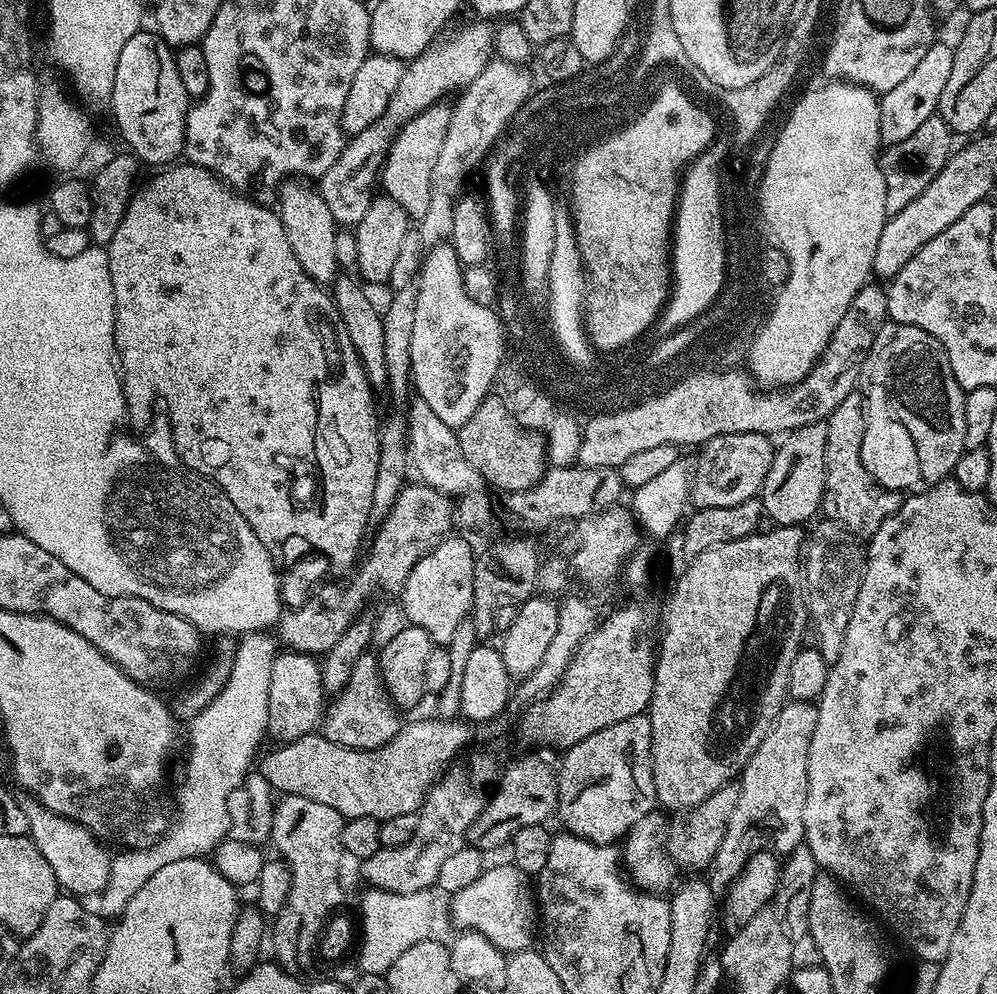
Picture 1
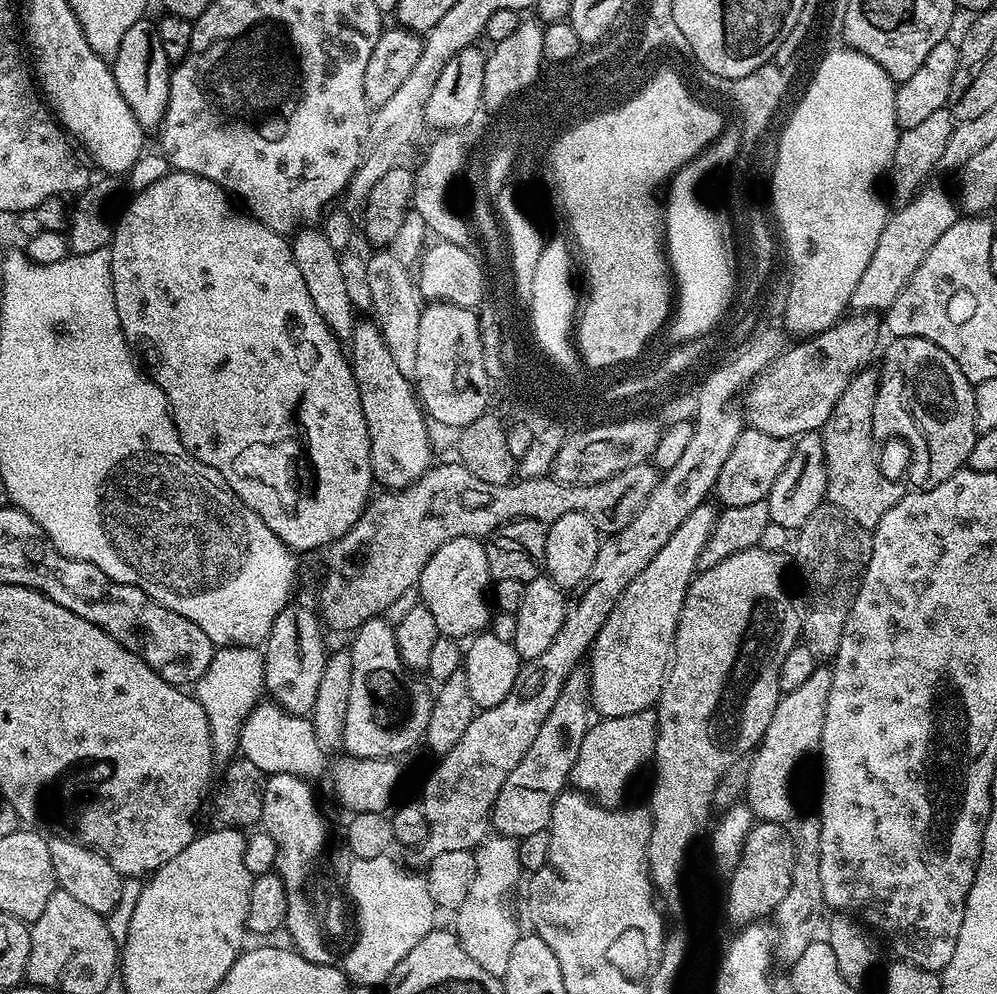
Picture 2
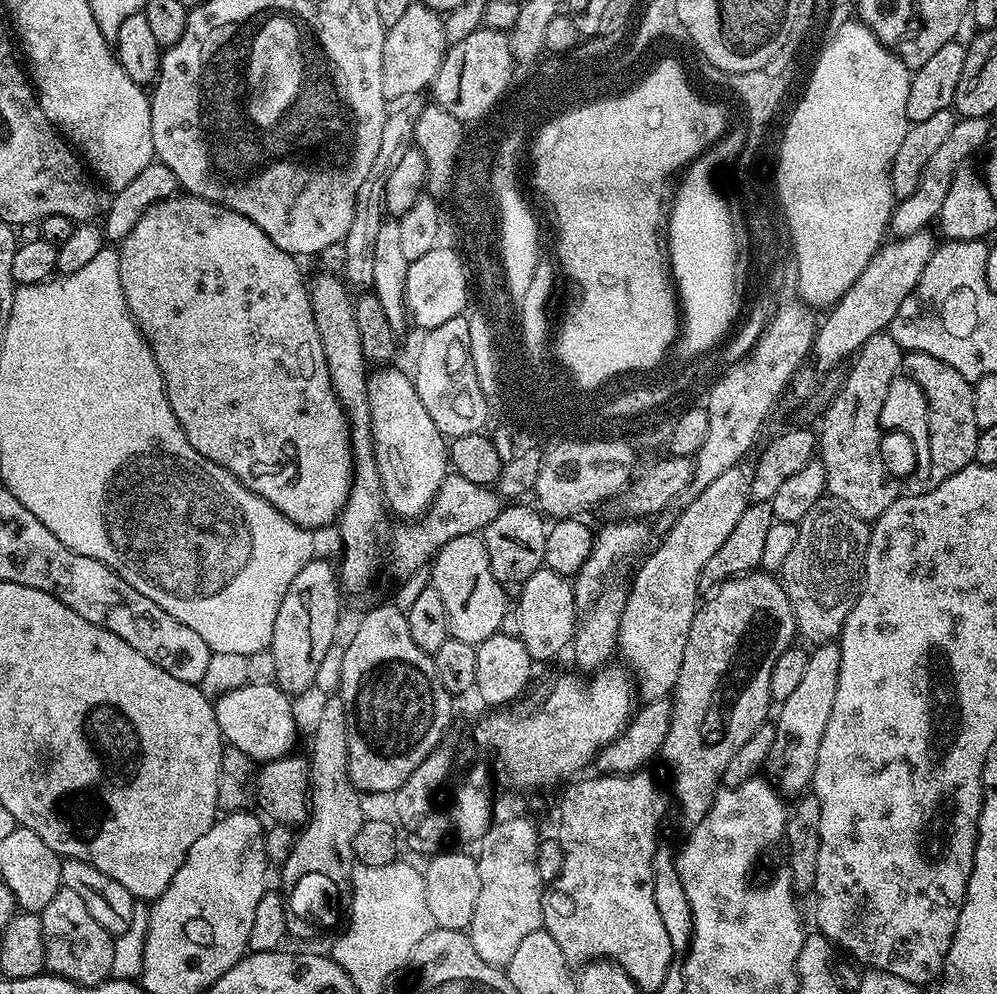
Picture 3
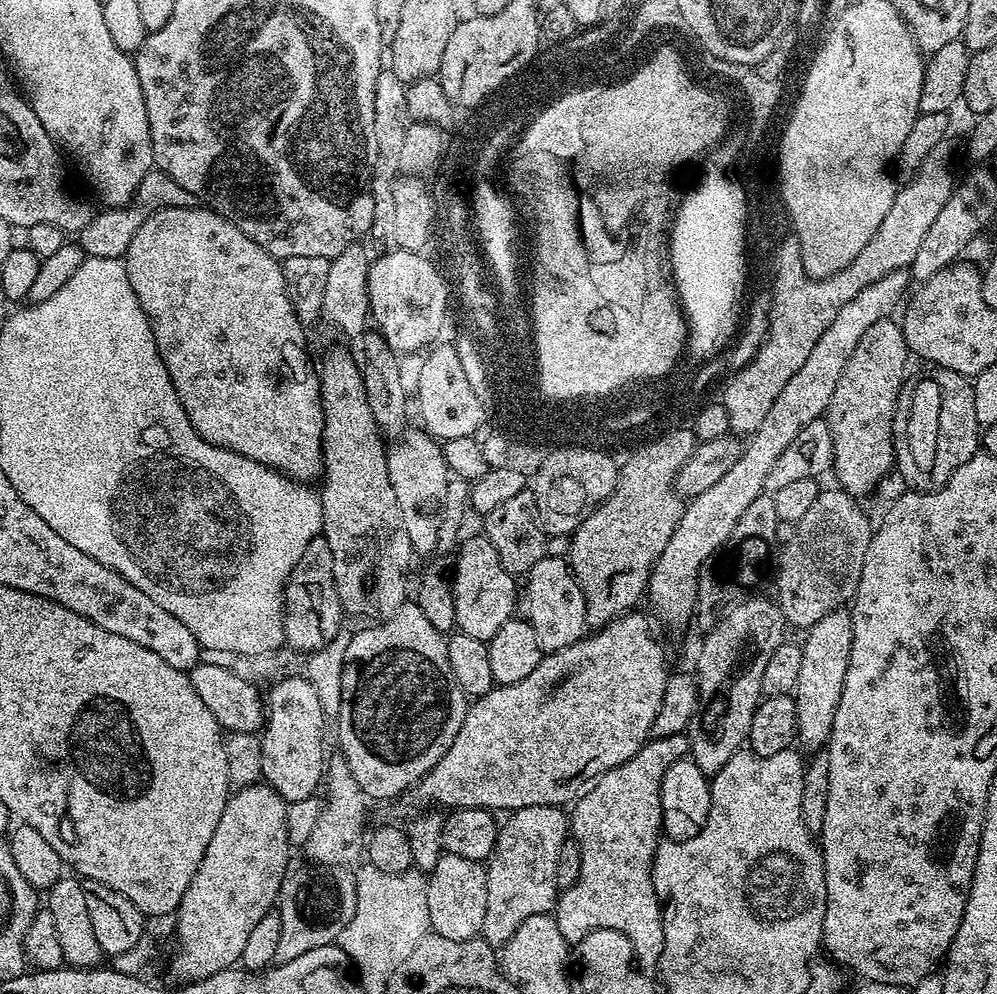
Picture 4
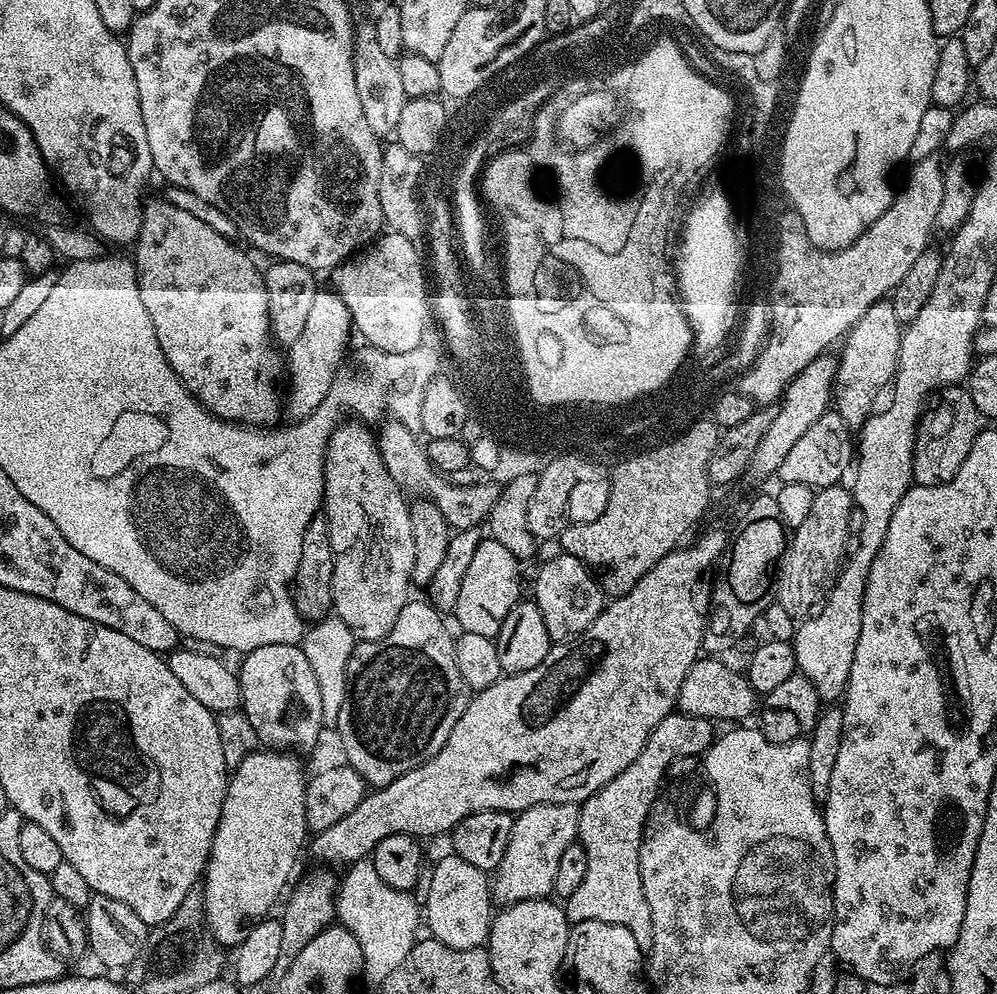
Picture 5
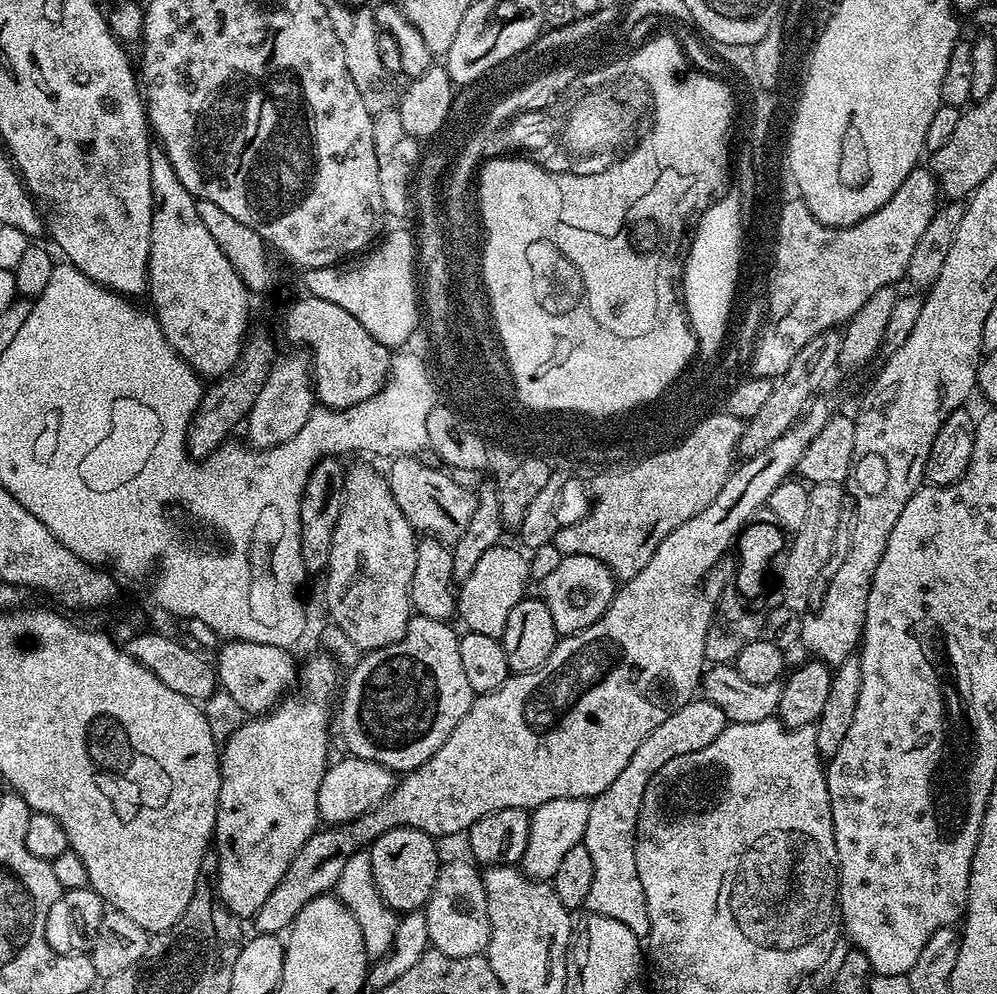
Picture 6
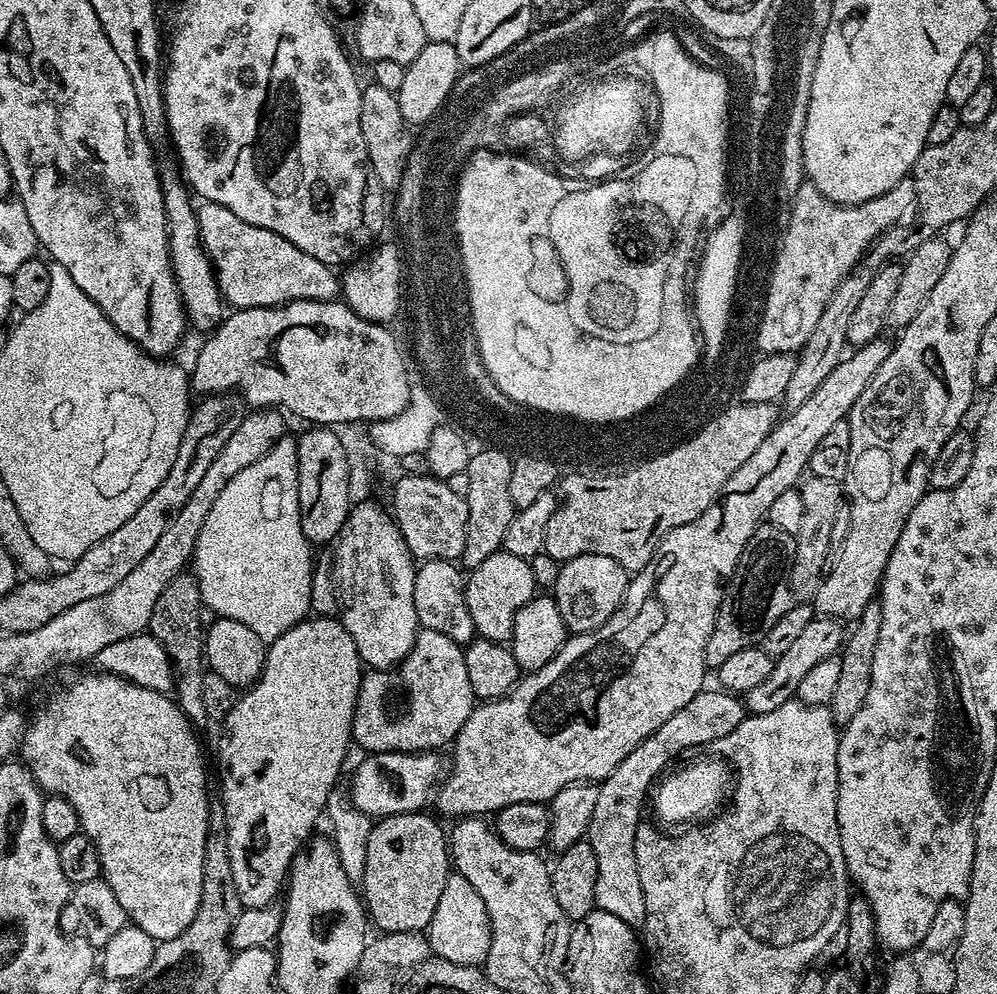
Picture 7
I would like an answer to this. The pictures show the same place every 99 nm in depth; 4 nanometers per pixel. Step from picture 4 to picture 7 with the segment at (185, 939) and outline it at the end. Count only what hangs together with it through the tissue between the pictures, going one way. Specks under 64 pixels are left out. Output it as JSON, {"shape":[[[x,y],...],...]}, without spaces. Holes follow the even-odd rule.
{"shape":[[[305,618],[267,645],[260,679],[235,701],[224,717],[218,800],[224,805],[234,890],[245,907],[253,907],[259,901],[257,894],[252,892],[252,884],[260,884],[270,898],[275,897],[272,895],[279,888],[281,891],[285,887],[292,859],[313,835],[316,819],[325,815],[330,794],[337,787],[336,779],[340,771],[345,771],[350,755],[348,744],[353,743],[352,719],[361,675],[358,646],[354,646],[354,638],[350,638],[339,619]]]}

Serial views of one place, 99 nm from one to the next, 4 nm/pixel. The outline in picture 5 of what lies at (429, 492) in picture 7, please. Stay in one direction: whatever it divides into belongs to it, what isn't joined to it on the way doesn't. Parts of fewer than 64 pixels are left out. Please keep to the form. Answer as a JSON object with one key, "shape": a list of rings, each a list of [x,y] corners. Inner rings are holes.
{"shape":[[[388,418],[379,425],[378,443],[382,462],[386,462],[386,470],[390,470],[390,478],[405,493],[415,494],[417,497],[434,502],[438,510],[442,510],[442,518],[453,530],[461,532],[467,528],[480,528],[487,521],[490,510],[494,510],[494,502],[498,502],[501,485],[482,484],[475,482],[469,488],[456,486],[451,479],[445,478],[436,471],[430,462],[428,449],[422,443],[421,437],[415,431],[405,426],[401,421]]]}

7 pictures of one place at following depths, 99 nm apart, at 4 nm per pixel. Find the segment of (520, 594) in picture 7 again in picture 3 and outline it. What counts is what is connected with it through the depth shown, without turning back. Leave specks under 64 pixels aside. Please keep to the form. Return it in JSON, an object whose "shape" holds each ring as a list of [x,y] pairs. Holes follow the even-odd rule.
{"shape":[[[479,535],[450,538],[450,542],[436,552],[430,567],[431,587],[438,590],[446,606],[449,636],[478,645],[501,631],[503,624],[500,623],[510,612],[510,600],[508,604],[504,597],[505,585],[494,578],[494,570],[490,570],[490,554],[486,554],[486,546]]]}

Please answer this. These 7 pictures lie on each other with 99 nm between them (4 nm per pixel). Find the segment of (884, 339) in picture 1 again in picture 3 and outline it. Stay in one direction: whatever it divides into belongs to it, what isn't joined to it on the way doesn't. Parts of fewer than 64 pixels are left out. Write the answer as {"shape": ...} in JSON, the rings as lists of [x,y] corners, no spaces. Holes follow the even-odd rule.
{"shape":[[[904,352],[903,367],[906,369],[907,375],[911,376],[914,382],[918,382],[918,386],[922,386],[922,394],[926,398],[928,429],[930,430],[930,466],[932,467],[930,480],[933,485],[937,485],[946,478],[950,478],[950,474],[962,470],[976,459],[976,443],[981,428],[974,422],[973,385],[966,378],[962,378],[962,374],[958,374],[958,370],[954,370],[954,366],[946,366],[946,362],[942,362],[930,354]]]}

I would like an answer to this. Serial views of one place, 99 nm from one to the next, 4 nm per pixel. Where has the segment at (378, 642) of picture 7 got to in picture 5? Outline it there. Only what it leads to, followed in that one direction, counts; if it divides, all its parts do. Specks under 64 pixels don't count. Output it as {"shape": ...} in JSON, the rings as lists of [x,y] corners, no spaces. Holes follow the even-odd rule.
{"shape":[[[363,422],[348,423],[336,425],[324,455],[322,515],[328,520],[328,537],[334,550],[332,606],[335,616],[346,622],[357,641],[377,640],[394,630],[402,606],[410,599],[408,588],[413,587],[410,504],[390,478],[386,462],[382,462],[373,429]]]}

